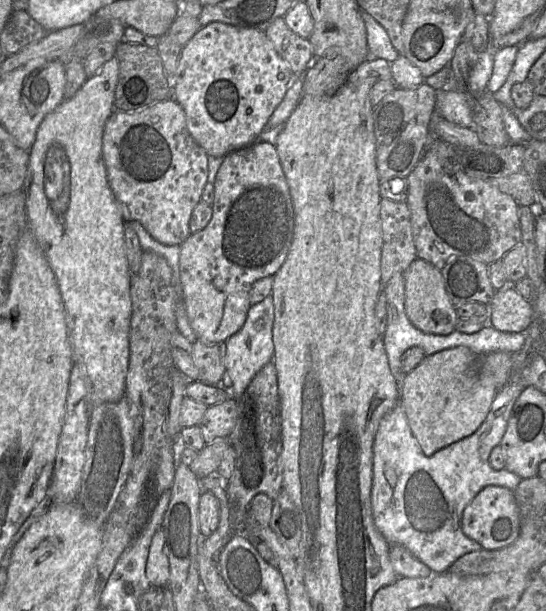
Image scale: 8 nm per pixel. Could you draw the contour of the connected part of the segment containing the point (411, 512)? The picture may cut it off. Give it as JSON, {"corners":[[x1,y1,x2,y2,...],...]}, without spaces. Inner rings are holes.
{"corners":[[524,358,512,361,509,381,497,392,488,415,472,435,440,449,432,456,426,456,423,453,412,434,407,416,400,403,380,421,373,445,371,504,375,526,391,545,404,546,433,573,444,573,459,557,482,549,481,545,468,538,461,528,463,510,470,501,486,486,502,486,515,491,521,481,517,474,506,468,493,469,489,463,489,456,492,449,500,444,507,429,513,405,526,388,521,383,521,371,524,366]]}

